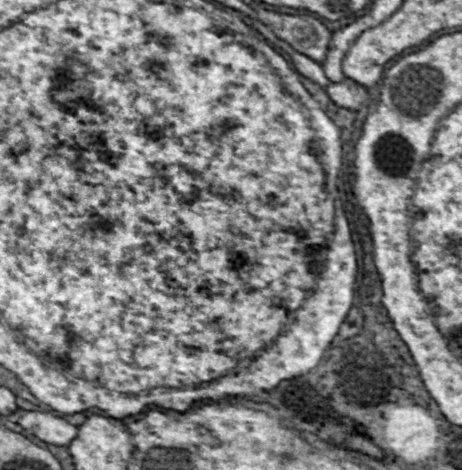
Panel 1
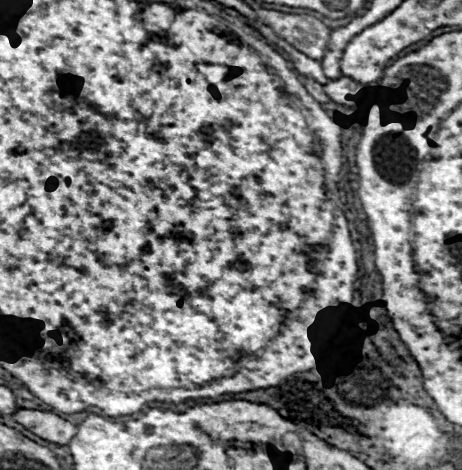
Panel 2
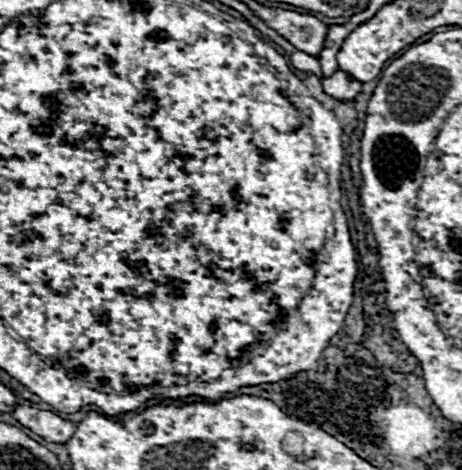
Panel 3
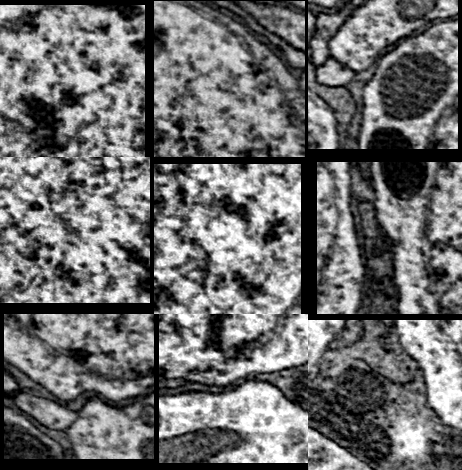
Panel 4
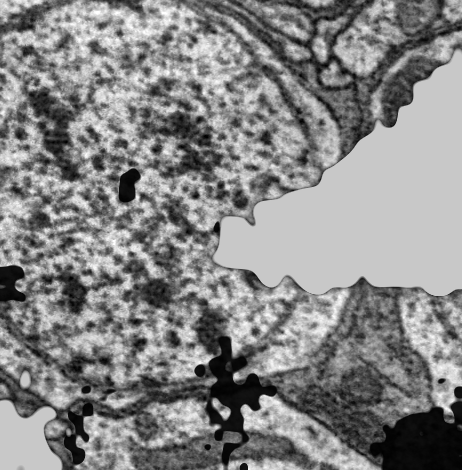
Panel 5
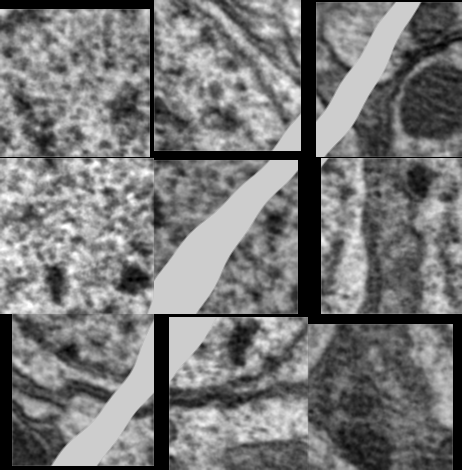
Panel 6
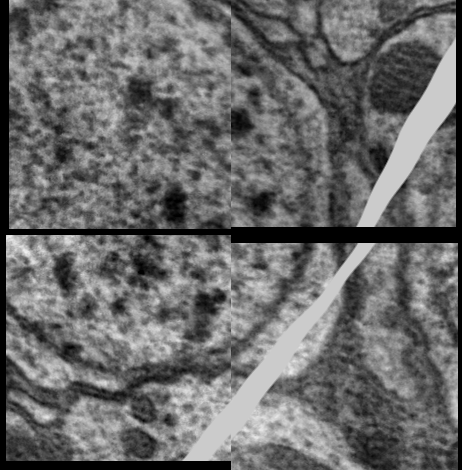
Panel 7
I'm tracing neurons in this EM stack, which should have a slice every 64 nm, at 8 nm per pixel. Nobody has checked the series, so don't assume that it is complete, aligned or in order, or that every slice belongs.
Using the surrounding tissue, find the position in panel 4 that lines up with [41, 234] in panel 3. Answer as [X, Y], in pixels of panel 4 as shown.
[37, 223]

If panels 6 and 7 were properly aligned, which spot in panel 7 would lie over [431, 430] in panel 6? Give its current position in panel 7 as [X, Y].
[443, 432]

